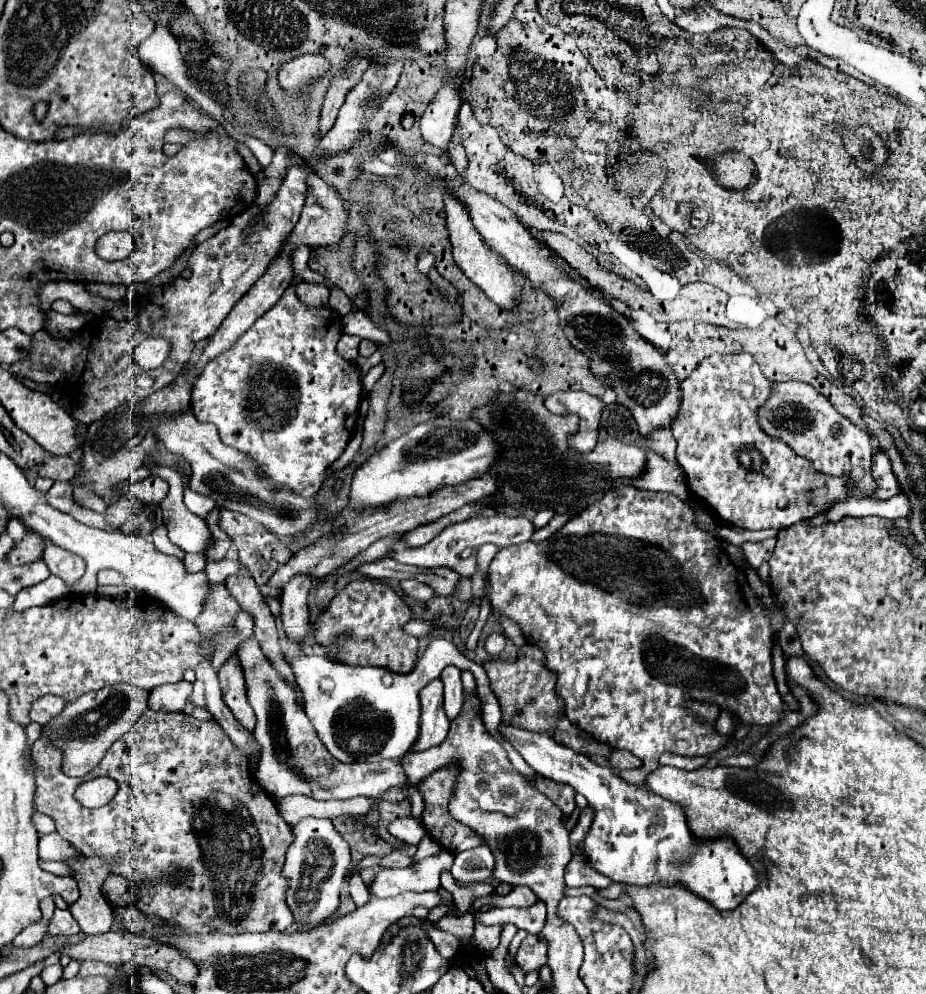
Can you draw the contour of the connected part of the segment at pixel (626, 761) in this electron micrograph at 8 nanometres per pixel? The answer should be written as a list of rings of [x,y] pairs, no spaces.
[[[614,751],[612,757],[610,757],[610,763],[612,767],[618,767],[618,769],[632,769],[632,767],[640,767],[640,759],[628,751]]]

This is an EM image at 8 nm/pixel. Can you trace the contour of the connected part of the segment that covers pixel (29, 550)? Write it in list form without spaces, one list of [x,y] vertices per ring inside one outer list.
[[[28,531],[28,535],[18,545],[14,545],[14,549],[8,553],[8,561],[12,565],[32,563],[42,557],[42,547],[44,547],[44,539],[38,533]]]

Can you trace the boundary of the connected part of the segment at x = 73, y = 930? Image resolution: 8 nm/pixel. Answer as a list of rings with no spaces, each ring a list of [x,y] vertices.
[[[56,908],[48,925],[48,933],[52,936],[71,936],[79,932],[80,927],[70,911]]]

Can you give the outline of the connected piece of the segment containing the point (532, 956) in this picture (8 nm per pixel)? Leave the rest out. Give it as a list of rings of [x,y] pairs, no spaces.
[[[528,935],[520,949],[516,951],[516,965],[524,971],[540,971],[544,965],[548,965],[548,941],[542,941],[538,935]]]

